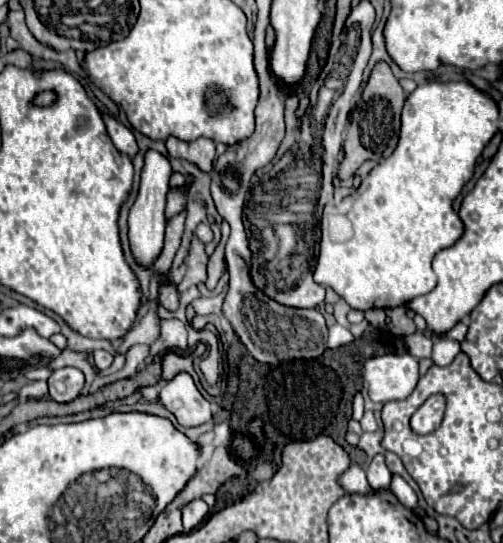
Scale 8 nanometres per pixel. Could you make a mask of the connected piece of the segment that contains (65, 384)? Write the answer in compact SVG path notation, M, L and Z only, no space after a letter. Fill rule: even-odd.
M58 368L48 378L50 398L56 402L74 400L84 386L84 374L78 368Z

